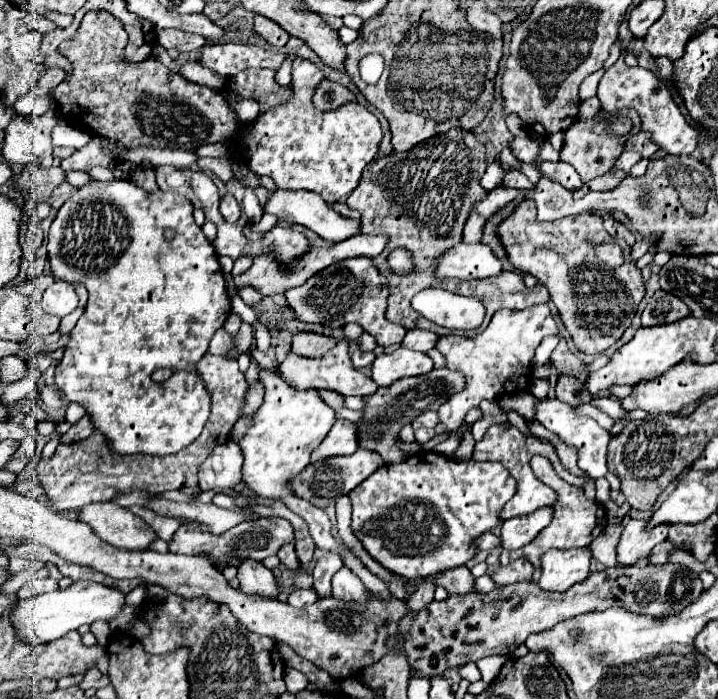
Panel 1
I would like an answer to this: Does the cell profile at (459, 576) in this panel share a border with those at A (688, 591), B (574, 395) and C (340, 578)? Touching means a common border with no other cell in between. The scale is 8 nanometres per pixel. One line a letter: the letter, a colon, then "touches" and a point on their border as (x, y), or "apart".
A: touches (463, 592)
B: apart
C: apart

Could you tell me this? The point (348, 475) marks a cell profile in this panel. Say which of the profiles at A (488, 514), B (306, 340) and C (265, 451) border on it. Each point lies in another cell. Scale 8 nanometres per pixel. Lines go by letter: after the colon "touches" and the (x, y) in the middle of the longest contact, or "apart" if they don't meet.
A: touches (365, 478)
B: apart
C: touches (298, 495)

